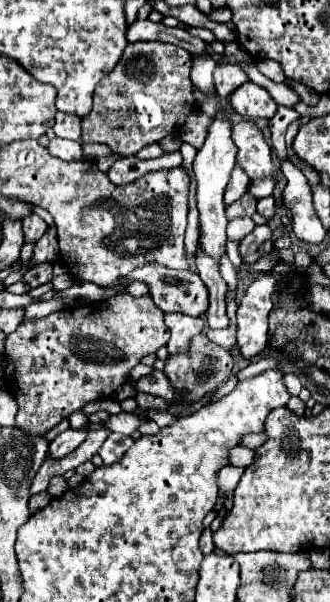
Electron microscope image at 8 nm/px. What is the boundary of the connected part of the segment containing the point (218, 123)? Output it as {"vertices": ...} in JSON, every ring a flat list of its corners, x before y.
{"vertices":[[225,116,211,118,207,126,207,138,201,150,197,150,197,156,193,160,193,174,197,180,197,208,199,208,199,248,209,258,221,260,225,254,227,244,227,218,225,218,225,202,223,192,231,178,231,170,235,168,237,158,237,146,231,140,231,120]]}

